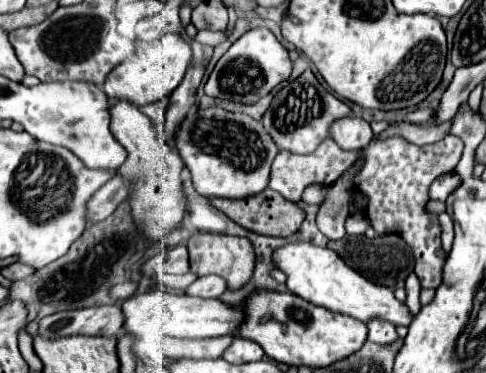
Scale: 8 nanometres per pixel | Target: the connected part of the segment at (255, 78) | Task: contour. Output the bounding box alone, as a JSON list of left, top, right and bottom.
[204,26,292,104]

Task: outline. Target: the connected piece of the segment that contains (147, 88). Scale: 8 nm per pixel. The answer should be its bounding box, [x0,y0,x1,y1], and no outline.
[104,32,192,106]

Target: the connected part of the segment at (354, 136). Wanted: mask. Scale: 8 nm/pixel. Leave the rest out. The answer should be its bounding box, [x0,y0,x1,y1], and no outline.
[330,116,374,150]

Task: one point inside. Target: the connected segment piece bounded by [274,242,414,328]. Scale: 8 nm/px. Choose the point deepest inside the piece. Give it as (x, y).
(316, 274)

